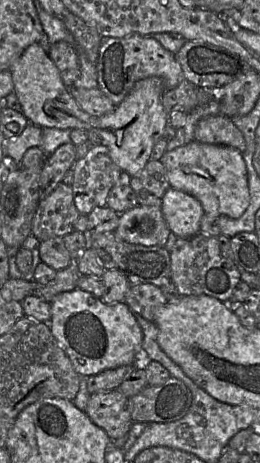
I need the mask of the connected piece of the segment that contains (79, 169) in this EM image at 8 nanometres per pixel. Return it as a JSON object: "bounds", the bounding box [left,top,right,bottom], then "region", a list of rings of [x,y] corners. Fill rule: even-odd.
{"bounds":[72,144,120,215],"region":[[[104,144],[95,145],[72,167],[74,203],[82,215],[96,207],[107,206],[107,198],[120,177],[120,168],[112,161]]]}

